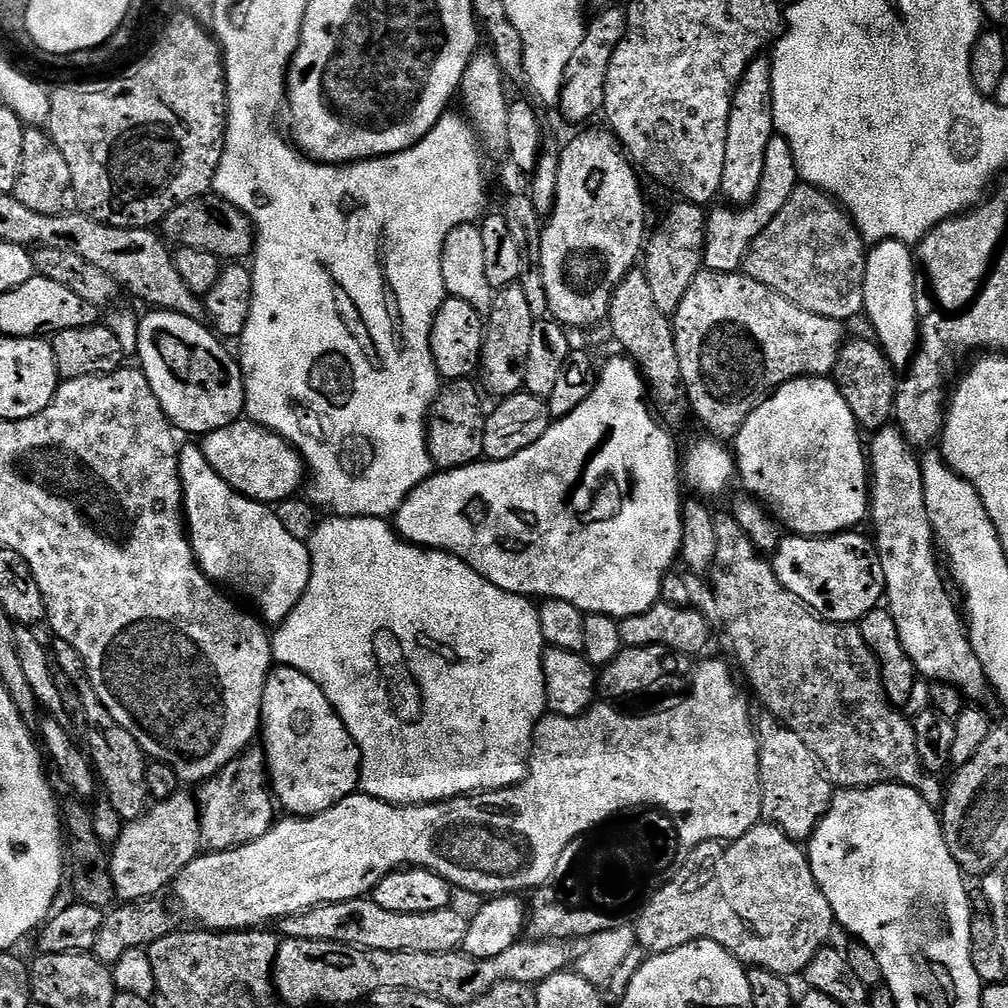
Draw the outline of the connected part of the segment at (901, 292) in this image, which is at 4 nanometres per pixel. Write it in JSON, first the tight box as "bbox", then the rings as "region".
{"bbox":[864,240,918,370],"region":[[[882,240],[869,251],[864,279],[864,312],[876,331],[874,336],[880,349],[897,370],[907,369],[918,347],[917,279],[918,264],[909,245],[900,240]]]}

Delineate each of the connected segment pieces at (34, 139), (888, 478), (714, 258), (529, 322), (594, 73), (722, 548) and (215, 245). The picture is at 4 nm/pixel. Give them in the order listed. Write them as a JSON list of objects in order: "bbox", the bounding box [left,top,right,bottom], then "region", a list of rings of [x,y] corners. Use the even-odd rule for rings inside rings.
[{"bbox":[11,127,77,216],"region":[[[25,127],[22,138],[22,160],[18,166],[11,195],[37,214],[64,216],[77,211],[76,191],[74,182],[70,178],[70,166],[66,166],[66,158],[62,158],[62,150],[58,150],[58,146],[43,127]]]},{"bbox":[866,427,990,701],"region":[[[899,427],[879,428],[871,440],[872,445],[869,443],[866,448],[866,463],[870,469],[870,525],[872,524],[873,530],[876,531],[874,543],[884,571],[886,607],[894,618],[894,624],[898,626],[902,646],[910,654],[917,673],[923,679],[925,676],[925,681],[949,684],[957,688],[969,701],[983,701],[980,699],[990,692],[988,679],[982,670],[982,662],[978,662],[978,654],[974,654],[965,617],[957,601],[956,604],[952,601],[952,596],[940,577],[940,564],[936,561],[938,545],[932,535],[932,523],[926,514],[921,457]]]},{"bbox":[704,135,800,272],"region":[[[773,135],[770,146],[766,146],[766,166],[762,166],[762,182],[758,186],[758,194],[743,206],[713,207],[708,212],[708,233],[704,247],[704,268],[709,272],[739,272],[743,269],[744,259],[758,234],[778,218],[782,206],[790,202],[800,175],[794,162],[794,154],[790,150],[787,139]]]},{"bbox":[478,283,536,398],"region":[[[519,283],[512,284],[509,288],[501,288],[495,293],[492,311],[486,316],[484,348],[480,351],[478,369],[479,379],[484,379],[483,391],[487,395],[489,392],[495,398],[503,398],[524,388],[526,360],[529,357],[530,338],[533,337],[536,321]]]},{"bbox":[558,6,628,124],"region":[[[609,6],[596,15],[598,16],[593,20],[591,17],[590,23],[585,27],[582,42],[570,58],[570,66],[566,66],[566,78],[560,91],[558,111],[572,124],[584,124],[603,113],[610,58],[614,58],[614,50],[618,42],[622,42],[628,25],[628,14],[623,7]]]},{"bbox":[710,515,945,809],"region":[[[717,515],[716,529],[718,530],[718,554],[714,558],[714,566],[710,573],[710,583],[712,591],[716,594],[718,620],[724,623],[724,628],[728,631],[728,640],[732,643],[732,648],[736,651],[737,658],[740,659],[741,664],[744,666],[745,674],[748,675],[753,686],[760,691],[760,700],[768,707],[765,709],[775,716],[777,720],[781,721],[784,727],[791,730],[794,734],[798,734],[798,738],[802,738],[802,742],[806,742],[806,746],[812,751],[814,758],[820,763],[820,767],[823,768],[824,775],[828,777],[828,781],[837,789],[869,788],[875,784],[904,784],[908,788],[918,790],[922,794],[922,798],[926,798],[928,805],[939,809],[944,803],[945,785],[943,783],[940,785],[936,781],[939,779],[922,766],[922,762],[918,758],[916,735],[912,729],[913,721],[909,717],[907,720],[900,713],[903,711],[888,700],[886,690],[882,686],[880,663],[876,661],[876,656],[870,650],[866,638],[862,638],[859,627],[856,624],[833,624],[832,621],[824,619],[823,616],[816,615],[798,597],[790,594],[790,590],[786,590],[786,586],[782,586],[782,582],[778,582],[776,571],[772,568],[771,563],[758,551],[754,546],[754,542],[750,542],[746,530],[742,530],[742,526],[738,526],[738,522],[732,515]]]},{"bbox":[162,194,256,262],"region":[[[215,194],[200,196],[170,210],[170,214],[162,222],[163,228],[165,241],[190,250],[206,250],[206,254],[214,254],[222,262],[240,262],[251,257],[256,242],[252,221],[247,214]]]}]

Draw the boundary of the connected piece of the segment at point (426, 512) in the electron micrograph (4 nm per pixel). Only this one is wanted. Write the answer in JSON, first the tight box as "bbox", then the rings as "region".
{"bbox":[394,354,682,618],"region":[[[619,354],[613,360],[608,360],[598,372],[594,386],[594,394],[578,406],[570,414],[559,417],[526,450],[514,454],[514,458],[505,460],[485,459],[483,462],[467,464],[461,468],[450,468],[437,471],[421,482],[416,489],[402,502],[400,509],[394,513],[394,527],[401,540],[416,544],[420,548],[433,548],[436,552],[449,552],[462,562],[466,562],[486,582],[494,582],[498,590],[506,590],[515,596],[529,598],[547,598],[561,600],[578,606],[582,613],[606,614],[623,618],[642,614],[650,610],[660,600],[662,582],[669,572],[673,571],[680,554],[682,542],[682,495],[680,496],[680,460],[676,457],[676,444],[672,441],[673,433],[654,415],[646,395],[646,381],[640,375],[639,368],[627,355]]]}

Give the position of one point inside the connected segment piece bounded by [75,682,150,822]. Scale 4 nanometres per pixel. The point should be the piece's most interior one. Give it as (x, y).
(121, 766)

